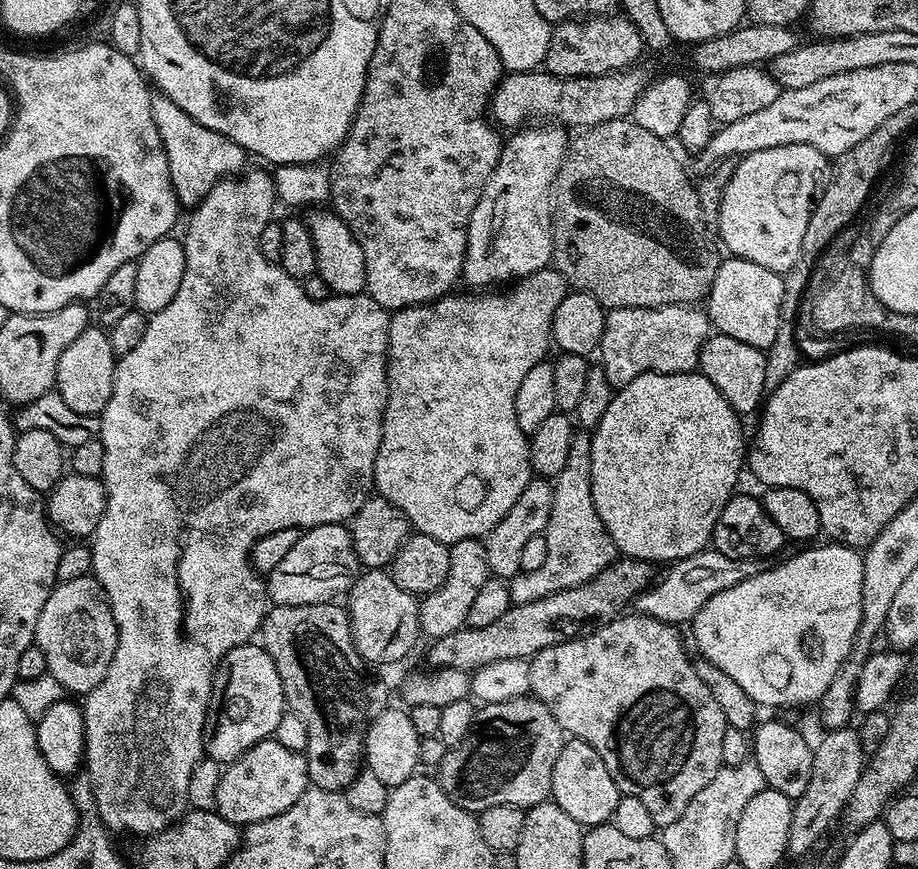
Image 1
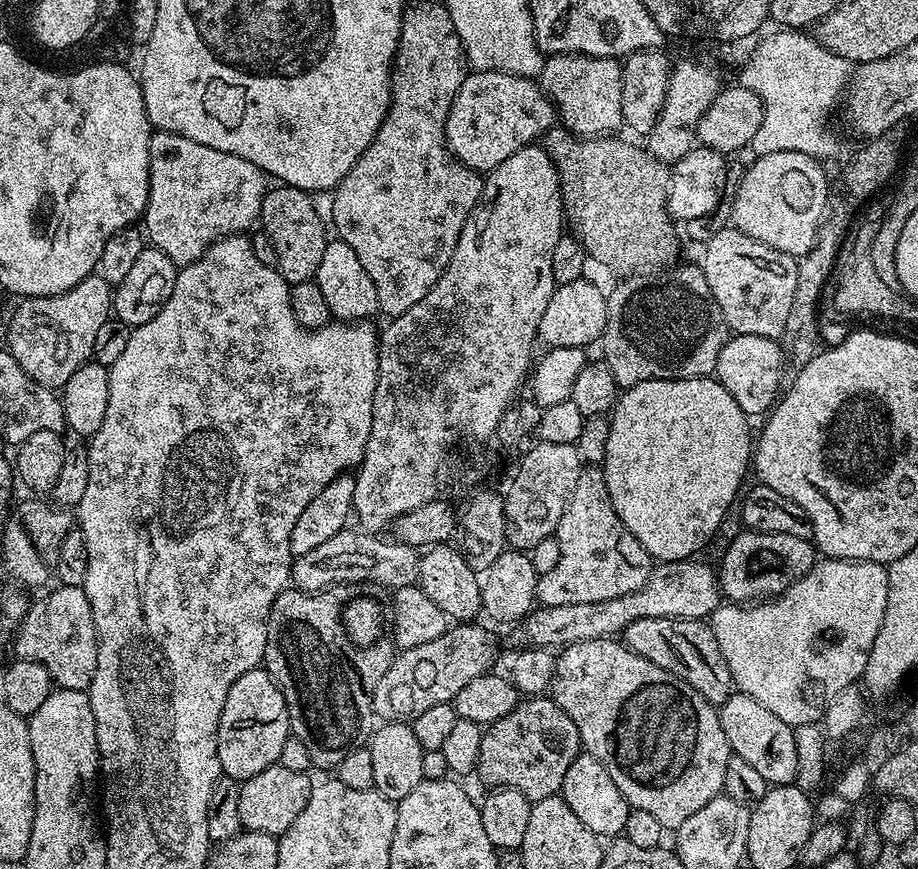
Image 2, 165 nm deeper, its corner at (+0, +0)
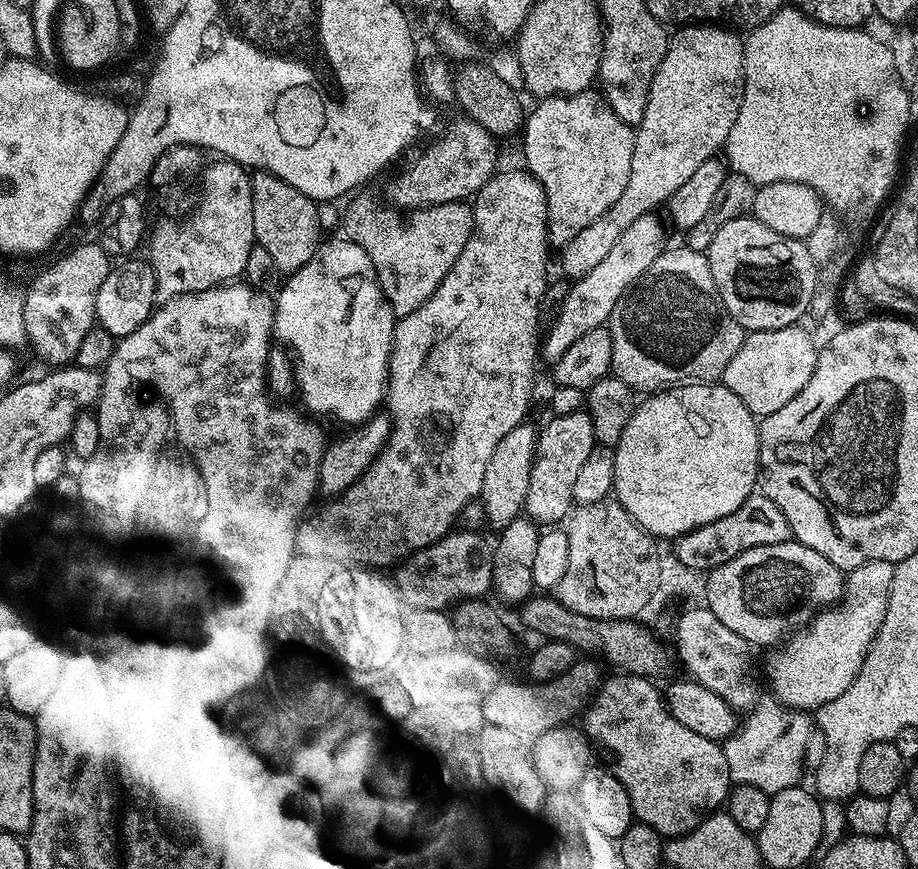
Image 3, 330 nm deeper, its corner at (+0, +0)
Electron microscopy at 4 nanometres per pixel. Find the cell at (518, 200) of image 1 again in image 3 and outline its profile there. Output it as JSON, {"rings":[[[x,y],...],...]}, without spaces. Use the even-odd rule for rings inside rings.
{"rings":[[[527,170],[521,172],[504,172],[497,171],[492,176],[486,186],[482,186],[482,190],[476,193],[474,203],[472,204],[472,233],[466,242],[466,246],[462,246],[462,254],[458,254],[458,262],[454,262],[454,266],[450,266],[450,270],[446,274],[446,278],[442,278],[442,282],[438,286],[438,290],[434,290],[434,294],[430,298],[426,298],[426,302],[422,302],[422,306],[418,306],[418,310],[414,310],[414,314],[406,314],[399,317],[396,322],[396,329],[392,335],[392,353],[390,354],[390,362],[388,363],[388,386],[386,389],[386,411],[392,417],[392,433],[388,439],[388,445],[378,454],[378,458],[369,468],[364,471],[362,478],[358,482],[354,482],[354,486],[350,486],[345,490],[339,498],[317,518],[313,524],[305,523],[301,527],[298,537],[299,547],[302,549],[303,555],[306,556],[335,556],[337,558],[351,558],[356,562],[376,562],[372,560],[381,560],[382,563],[388,564],[391,560],[400,560],[411,557],[413,554],[420,552],[423,548],[429,548],[434,542],[438,542],[442,537],[453,531],[452,524],[461,519],[466,502],[477,499],[482,490],[482,478],[486,478],[486,466],[490,463],[490,457],[494,455],[494,449],[497,448],[498,442],[502,442],[502,438],[506,438],[506,434],[510,434],[510,430],[514,430],[514,426],[525,423],[528,412],[528,403],[532,400],[532,383],[536,380],[536,356],[538,360],[538,336],[536,340],[536,327],[540,324],[540,303],[544,300],[544,291],[548,288],[548,248],[550,249],[550,241],[548,238],[548,202],[543,186],[532,176]]]}

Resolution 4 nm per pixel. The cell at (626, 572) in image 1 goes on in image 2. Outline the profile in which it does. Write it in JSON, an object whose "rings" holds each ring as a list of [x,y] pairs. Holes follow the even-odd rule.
{"rings":[[[460,622],[455,626],[449,626],[446,634],[442,634],[442,638],[434,638],[434,642],[422,642],[422,646],[403,649],[393,659],[390,670],[382,674],[382,682],[378,682],[374,690],[373,713],[384,722],[411,722],[418,718],[418,714],[431,710],[433,706],[452,704],[462,686],[474,682],[474,678],[489,675],[491,668],[488,667],[496,660],[496,640],[486,629],[479,628],[478,625],[476,622]]]}

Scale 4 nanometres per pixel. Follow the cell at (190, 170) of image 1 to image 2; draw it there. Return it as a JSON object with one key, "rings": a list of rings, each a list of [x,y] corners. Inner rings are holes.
{"rings":[[[153,131],[150,190],[142,217],[147,243],[162,250],[177,266],[198,262],[216,240],[247,233],[251,224],[259,221],[266,191],[264,180],[265,173],[246,158],[202,146],[202,142],[182,138],[182,134]]]}

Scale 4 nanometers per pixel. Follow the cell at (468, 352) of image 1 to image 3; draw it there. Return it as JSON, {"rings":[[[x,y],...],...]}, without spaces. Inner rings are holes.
{"rings":[[[693,22],[677,27],[669,35],[668,49],[662,58],[662,66],[658,66],[658,70],[654,74],[654,82],[650,82],[650,98],[646,98],[646,114],[642,114],[642,122],[635,129],[634,158],[630,158],[630,178],[626,182],[626,190],[622,194],[622,198],[618,198],[618,202],[614,202],[614,206],[610,211],[599,216],[594,222],[590,222],[590,226],[578,230],[578,234],[574,234],[568,244],[563,245],[561,252],[564,253],[560,256],[560,264],[564,267],[565,274],[572,276],[571,279],[573,281],[580,280],[586,274],[590,274],[590,270],[594,270],[594,266],[598,266],[598,262],[602,262],[602,258],[606,258],[606,253],[614,247],[614,242],[618,242],[618,237],[622,235],[622,230],[626,230],[626,226],[630,226],[630,222],[634,222],[634,218],[653,213],[659,204],[660,206],[665,205],[672,195],[676,193],[678,186],[683,186],[685,182],[690,182],[694,170],[698,170],[698,166],[702,166],[702,162],[713,157],[719,147],[721,149],[724,145],[727,145],[728,135],[738,118],[738,110],[744,101],[744,40],[736,36],[739,35],[727,26],[717,26],[707,22]]]}

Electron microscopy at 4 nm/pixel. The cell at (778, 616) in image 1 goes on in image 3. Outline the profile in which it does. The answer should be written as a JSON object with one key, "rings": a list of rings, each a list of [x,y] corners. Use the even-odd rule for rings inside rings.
{"rings":[[[875,560],[851,569],[844,581],[842,599],[817,612],[806,626],[793,631],[783,641],[782,646],[769,651],[772,653],[768,656],[768,680],[772,683],[771,691],[780,703],[797,710],[818,710],[823,704],[834,702],[834,698],[841,696],[851,686],[854,678],[858,678],[862,670],[862,662],[870,646],[880,633],[882,618],[886,618],[886,606],[893,578],[894,565],[890,562]]]}

